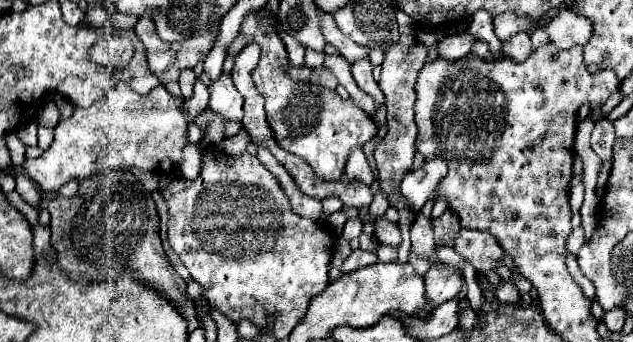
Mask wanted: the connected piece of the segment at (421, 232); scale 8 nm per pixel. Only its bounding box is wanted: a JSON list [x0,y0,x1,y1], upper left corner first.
[410,213,436,257]

